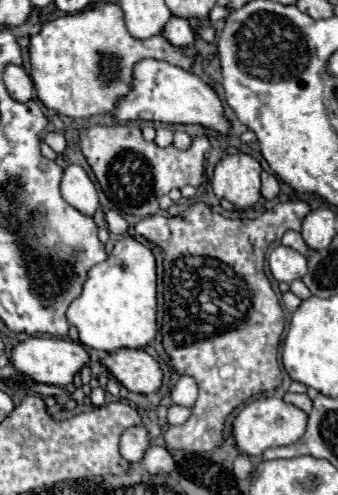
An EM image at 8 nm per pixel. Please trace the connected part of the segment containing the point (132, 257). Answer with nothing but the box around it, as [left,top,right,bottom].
[66,239,156,353]

